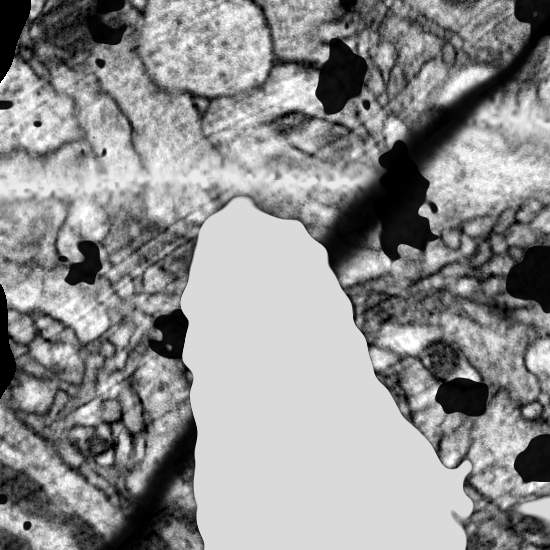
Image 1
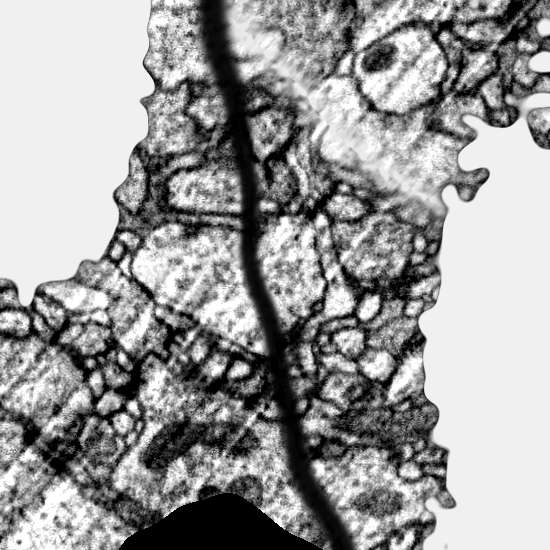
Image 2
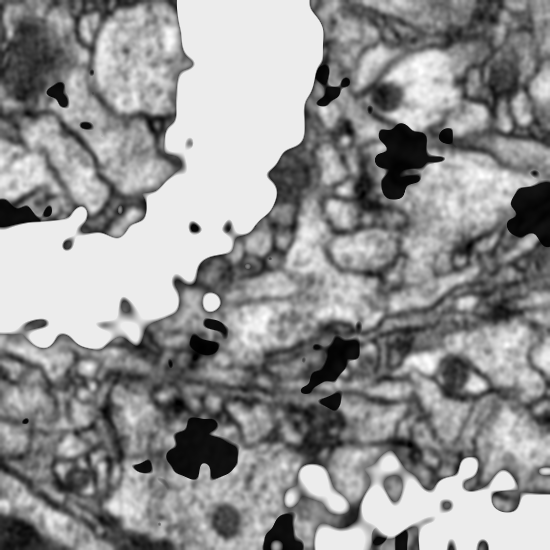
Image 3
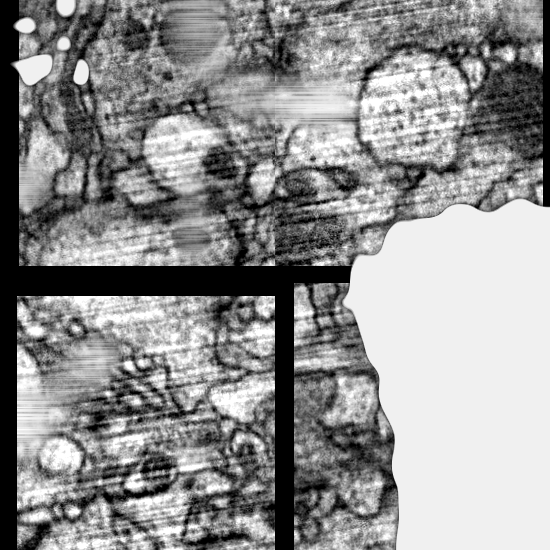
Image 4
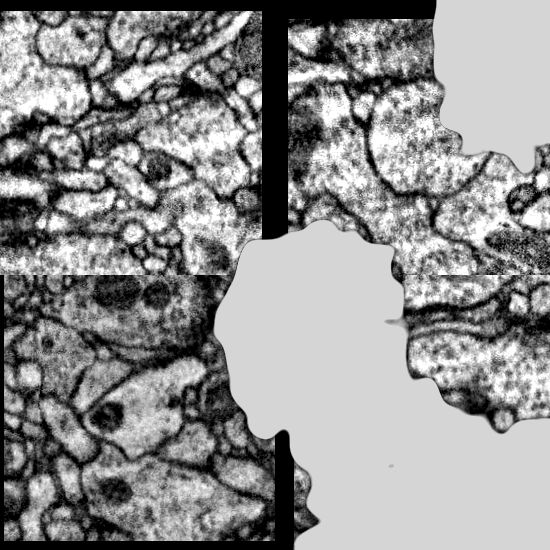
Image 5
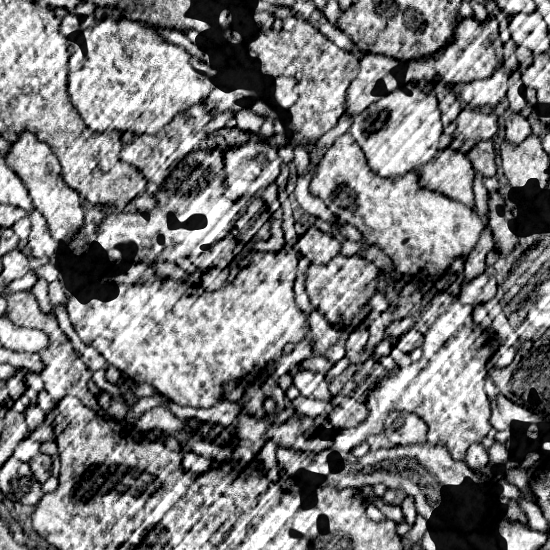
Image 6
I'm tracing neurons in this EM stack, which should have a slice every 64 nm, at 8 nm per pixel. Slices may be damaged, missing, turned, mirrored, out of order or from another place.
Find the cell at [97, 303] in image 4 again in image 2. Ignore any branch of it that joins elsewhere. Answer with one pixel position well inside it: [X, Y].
[426, 168]

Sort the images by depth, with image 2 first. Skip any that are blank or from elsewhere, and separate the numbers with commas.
2, 6, 5, 3, 1, 4

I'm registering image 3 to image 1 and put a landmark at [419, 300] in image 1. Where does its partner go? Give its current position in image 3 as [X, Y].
[434, 325]

